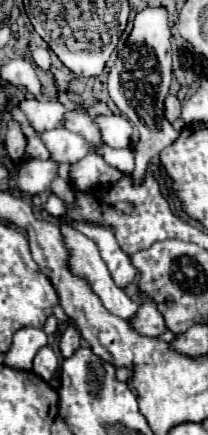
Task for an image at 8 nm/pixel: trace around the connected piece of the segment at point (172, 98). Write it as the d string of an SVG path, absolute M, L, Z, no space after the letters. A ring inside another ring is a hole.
M168 95L166 97L166 117L168 119L178 119L180 117L180 101L178 101L178 97L176 95Z

